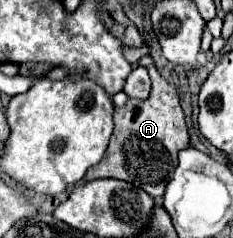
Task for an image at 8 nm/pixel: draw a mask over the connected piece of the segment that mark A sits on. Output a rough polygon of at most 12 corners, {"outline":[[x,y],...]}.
{"outline":[[177,90],[115,108],[107,154],[83,182],[117,178],[161,198],[189,132]]}

